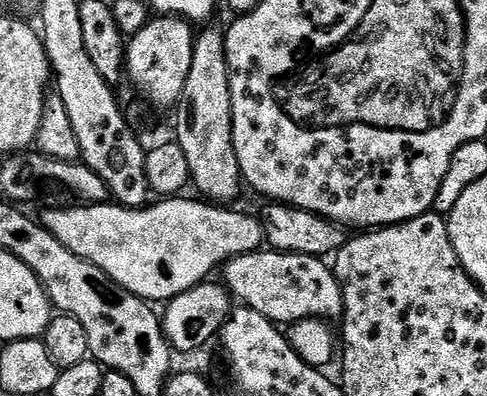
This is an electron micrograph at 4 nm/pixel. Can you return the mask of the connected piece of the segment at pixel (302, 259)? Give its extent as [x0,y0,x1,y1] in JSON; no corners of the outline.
[222,248,344,324]

